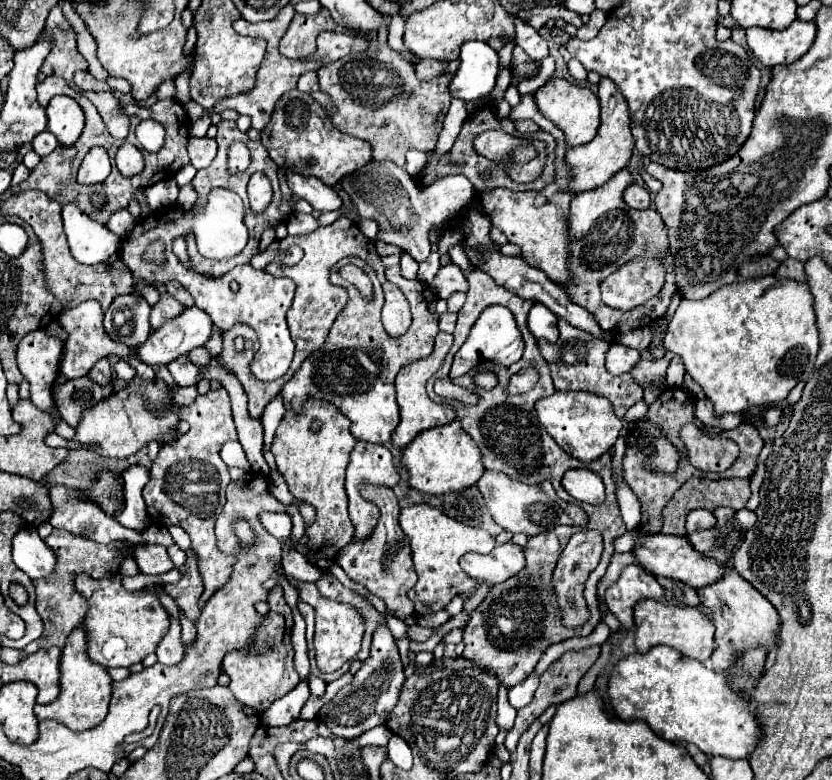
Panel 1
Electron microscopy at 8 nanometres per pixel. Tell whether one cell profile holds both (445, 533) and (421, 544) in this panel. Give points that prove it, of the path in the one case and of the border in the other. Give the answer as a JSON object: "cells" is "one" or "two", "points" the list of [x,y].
{"cells":"one","points":[[432,534]]}

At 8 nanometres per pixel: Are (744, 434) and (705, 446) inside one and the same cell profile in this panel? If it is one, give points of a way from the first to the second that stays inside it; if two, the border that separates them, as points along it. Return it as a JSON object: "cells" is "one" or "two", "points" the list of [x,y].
{"cells":"two","points":[[732,467],[732,464],[734,464],[739,456],[739,446],[732,439],[724,439],[724,437],[719,436]]}

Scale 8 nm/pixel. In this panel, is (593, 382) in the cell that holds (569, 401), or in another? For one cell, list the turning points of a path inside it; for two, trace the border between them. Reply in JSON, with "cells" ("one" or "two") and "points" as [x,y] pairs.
{"cells":"two","points":[[556,390],[562,392],[588,391],[589,393],[594,393],[595,395],[606,397],[611,402],[615,415],[617,415],[619,419],[622,419]]}

